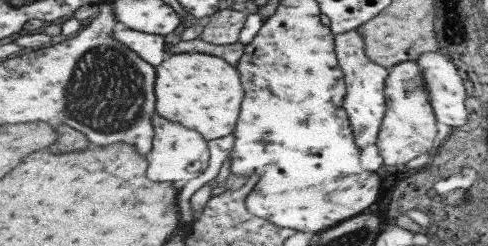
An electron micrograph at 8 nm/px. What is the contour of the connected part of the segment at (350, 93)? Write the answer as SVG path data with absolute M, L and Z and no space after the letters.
M359 28L349 30L348 33L337 34L335 38L337 57L342 70L345 71L345 81L348 86L345 110L349 114L357 146L366 148L366 146L377 145L382 124L389 109L389 98L385 93L389 70L369 57L366 52L365 38Z

